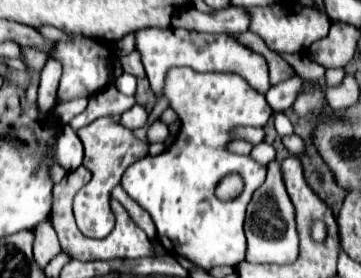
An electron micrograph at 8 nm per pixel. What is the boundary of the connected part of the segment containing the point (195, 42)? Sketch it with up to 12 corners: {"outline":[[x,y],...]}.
{"outline":[[184,28],[136,32],[158,104],[148,126],[168,108],[168,68],[236,72],[254,90],[270,90],[262,54],[228,34]]}

